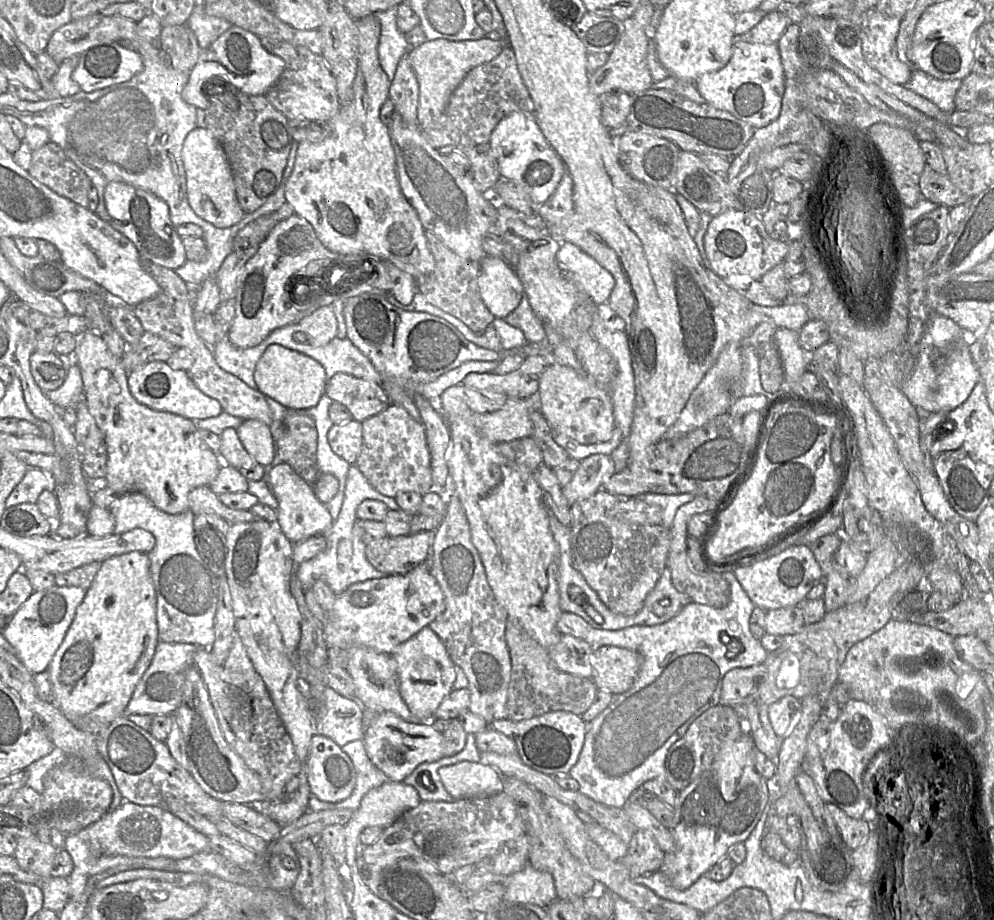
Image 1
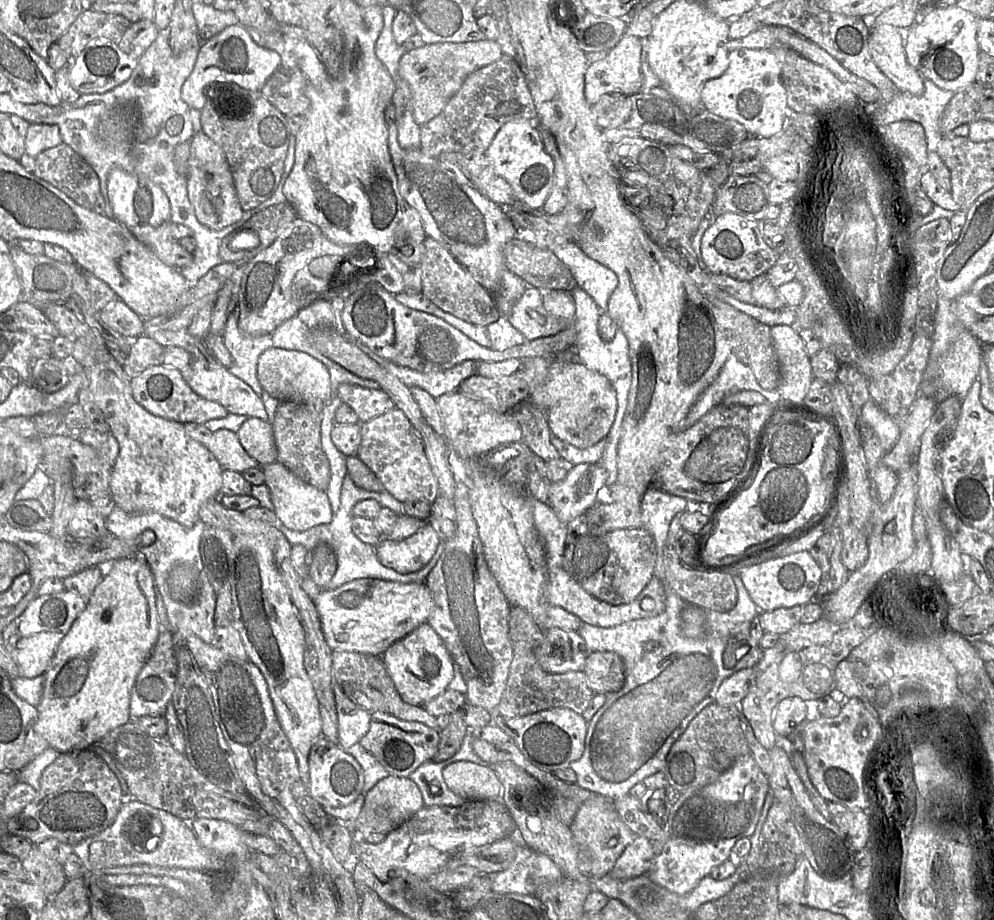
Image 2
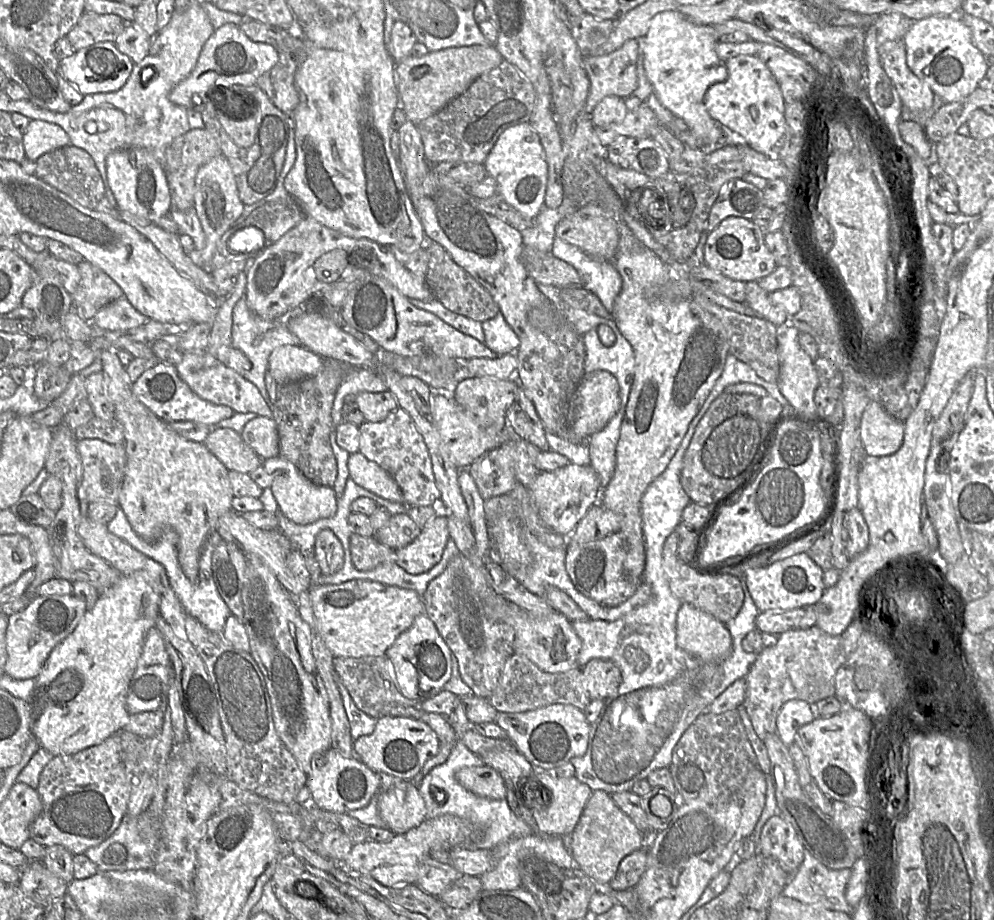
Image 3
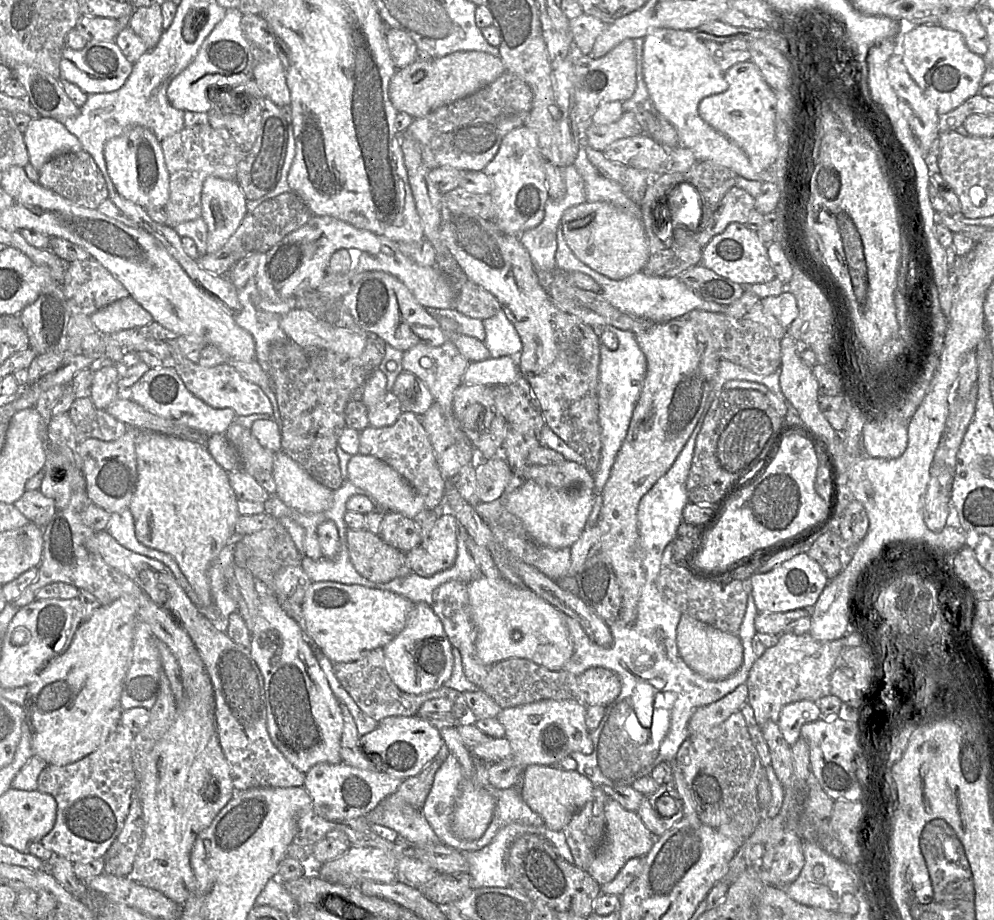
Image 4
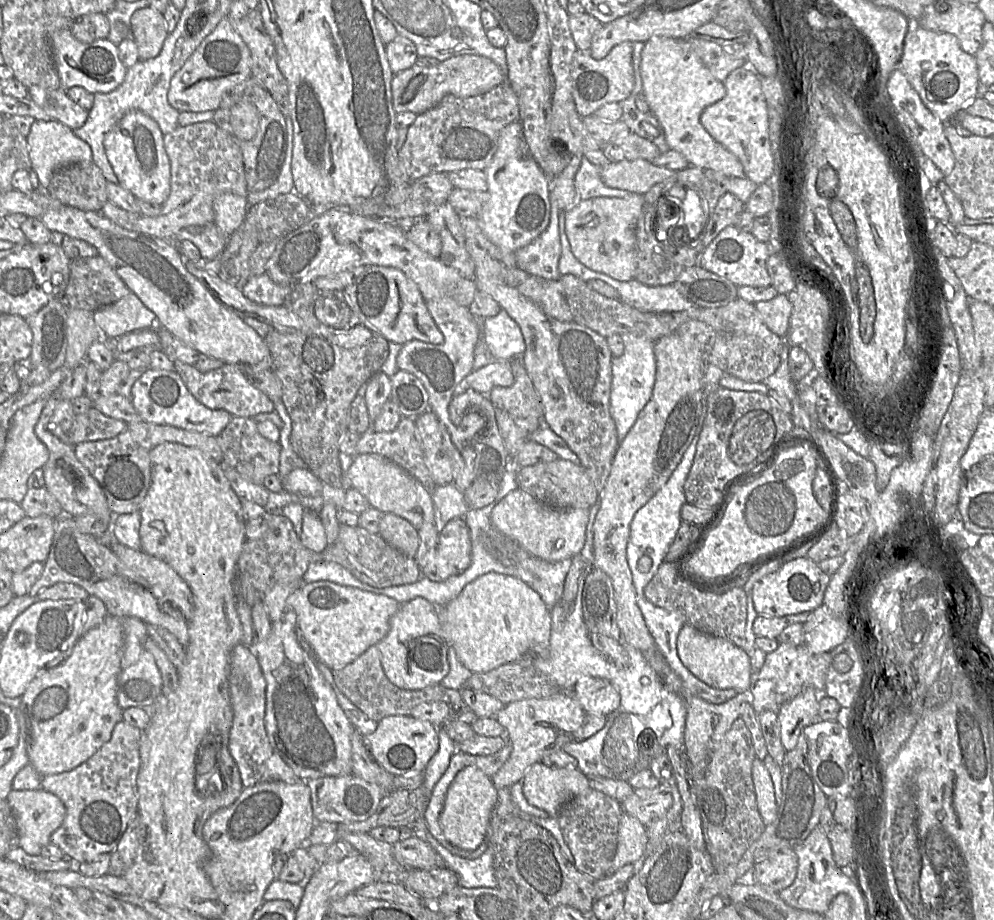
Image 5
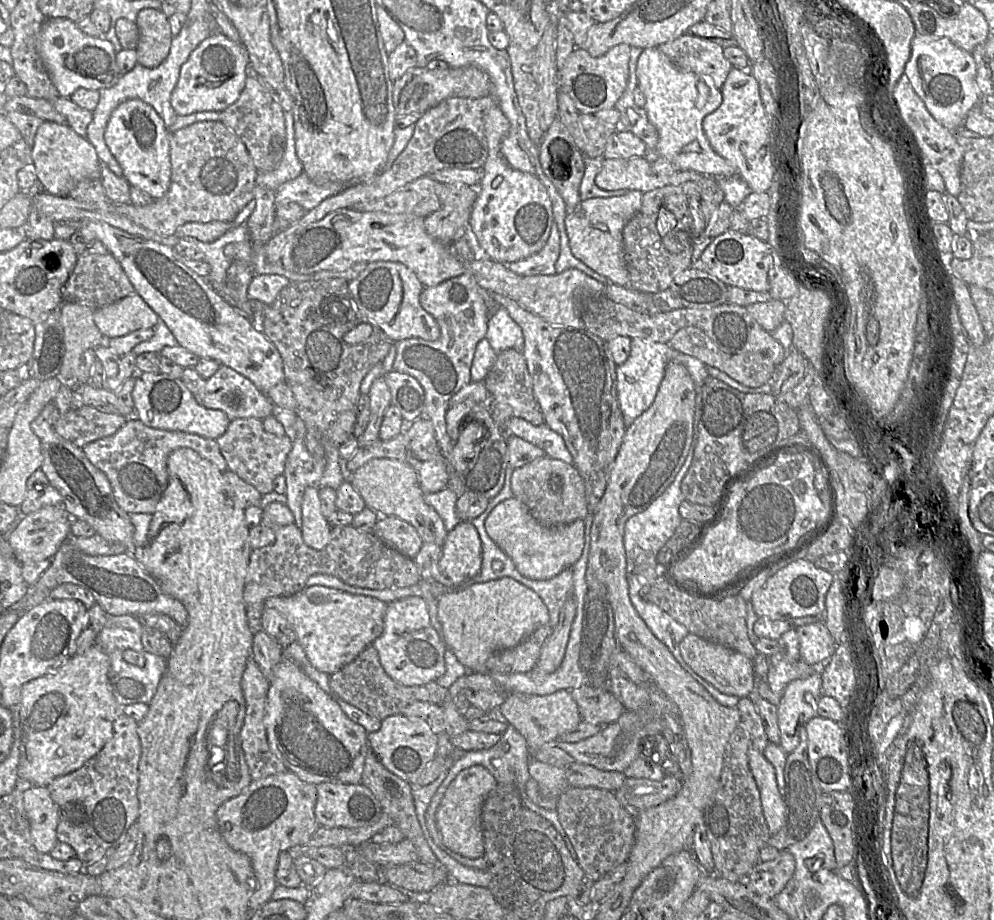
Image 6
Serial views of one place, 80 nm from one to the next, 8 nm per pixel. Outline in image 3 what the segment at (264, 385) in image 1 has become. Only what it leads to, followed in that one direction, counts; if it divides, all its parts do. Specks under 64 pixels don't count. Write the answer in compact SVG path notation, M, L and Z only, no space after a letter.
M286 345L273 350L268 364L276 383L285 384L316 375L323 367L323 358L303 346Z

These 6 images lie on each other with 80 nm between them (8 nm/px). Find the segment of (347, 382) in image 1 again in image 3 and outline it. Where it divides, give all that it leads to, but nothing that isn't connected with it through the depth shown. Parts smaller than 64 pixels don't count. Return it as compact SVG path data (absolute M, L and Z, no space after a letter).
M388 390L383 392L361 392L354 397L353 401L368 422L381 422L398 408L395 396Z

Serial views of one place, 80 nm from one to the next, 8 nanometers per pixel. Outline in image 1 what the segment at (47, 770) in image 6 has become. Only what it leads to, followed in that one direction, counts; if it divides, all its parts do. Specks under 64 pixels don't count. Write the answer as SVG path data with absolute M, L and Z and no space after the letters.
M130 552L101 564L83 602L78 606L66 636L49 664L52 702L72 724L78 718L110 724L126 713L126 707L141 677L149 667L159 642L157 597L147 553Z

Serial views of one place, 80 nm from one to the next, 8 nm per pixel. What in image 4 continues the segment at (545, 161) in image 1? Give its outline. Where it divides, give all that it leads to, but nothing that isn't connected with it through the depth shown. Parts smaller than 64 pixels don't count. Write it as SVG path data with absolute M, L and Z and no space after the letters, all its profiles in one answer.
M521 125L509 131L502 138L495 156L485 166L484 173L492 183L489 194L494 206L493 222L501 232L519 236L542 221L548 192L537 136L532 129Z

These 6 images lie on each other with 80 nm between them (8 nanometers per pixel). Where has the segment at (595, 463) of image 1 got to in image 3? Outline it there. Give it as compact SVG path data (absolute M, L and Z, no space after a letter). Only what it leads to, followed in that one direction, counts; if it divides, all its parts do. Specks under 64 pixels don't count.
M569 463L552 472L541 472L531 487L534 504L546 526L567 538L571 536L589 509L596 504L600 480L591 465Z

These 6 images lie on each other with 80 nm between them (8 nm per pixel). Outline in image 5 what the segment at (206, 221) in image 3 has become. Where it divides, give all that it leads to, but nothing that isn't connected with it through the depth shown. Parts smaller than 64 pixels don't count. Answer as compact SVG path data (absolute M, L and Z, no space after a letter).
M233 193L219 194L213 202L216 227L227 237L231 236L242 224L248 212L247 197Z

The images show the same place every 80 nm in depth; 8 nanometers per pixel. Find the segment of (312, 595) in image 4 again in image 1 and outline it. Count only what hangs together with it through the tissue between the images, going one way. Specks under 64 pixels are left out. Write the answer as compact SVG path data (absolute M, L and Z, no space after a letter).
M427 563L416 566L405 575L370 579L349 586L336 596L333 609L327 613L324 627L329 647L349 649L367 647L390 654L423 627L428 626L445 610L443 592Z

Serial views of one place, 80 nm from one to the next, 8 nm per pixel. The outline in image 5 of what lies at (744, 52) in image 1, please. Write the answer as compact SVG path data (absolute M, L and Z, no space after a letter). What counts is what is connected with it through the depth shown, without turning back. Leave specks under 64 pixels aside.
M747 62L733 70L723 84L726 95L702 111L700 122L717 142L740 160L748 179L757 185L763 184L774 172L775 159L770 143L767 104L760 77Z

